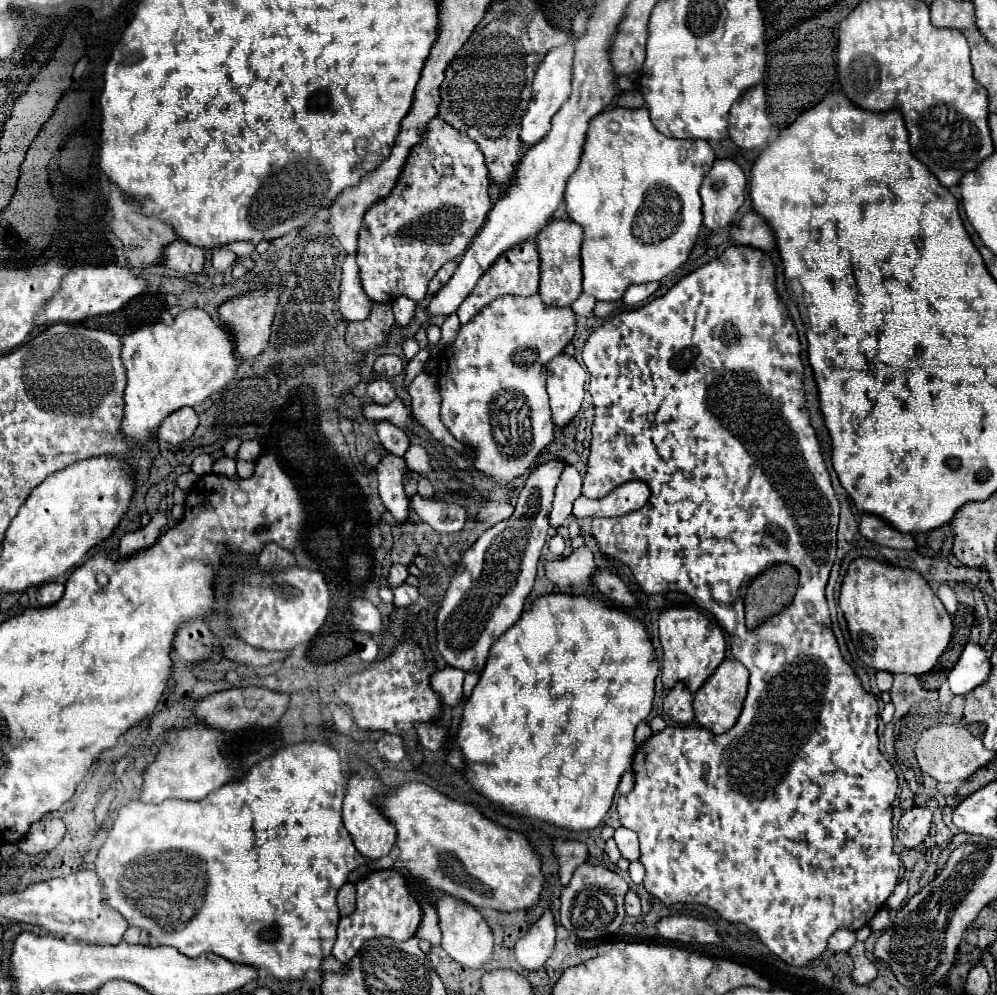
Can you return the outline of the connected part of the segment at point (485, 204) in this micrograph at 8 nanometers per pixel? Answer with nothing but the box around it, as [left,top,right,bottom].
[357,118,491,302]

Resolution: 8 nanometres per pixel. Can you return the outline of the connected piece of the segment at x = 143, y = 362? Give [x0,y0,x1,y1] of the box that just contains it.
[121,310,239,446]

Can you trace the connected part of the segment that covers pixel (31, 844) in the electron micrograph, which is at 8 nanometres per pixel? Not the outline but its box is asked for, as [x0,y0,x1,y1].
[17,818,65,856]

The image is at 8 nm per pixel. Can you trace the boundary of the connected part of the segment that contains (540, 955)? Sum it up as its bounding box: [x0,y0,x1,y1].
[515,906,555,968]

